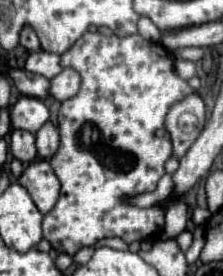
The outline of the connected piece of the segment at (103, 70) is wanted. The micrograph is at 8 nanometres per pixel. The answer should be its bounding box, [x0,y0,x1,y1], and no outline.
[44,32,196,256]

